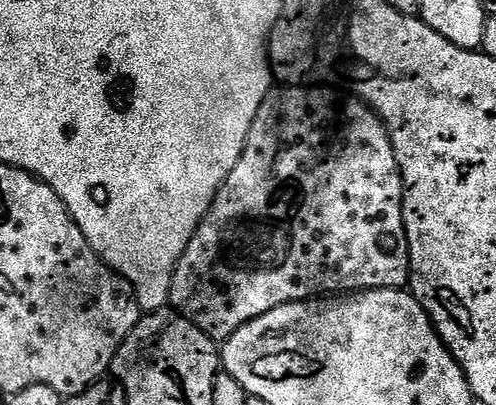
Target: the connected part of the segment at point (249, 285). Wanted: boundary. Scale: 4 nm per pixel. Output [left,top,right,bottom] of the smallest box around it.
[170,89,410,341]

